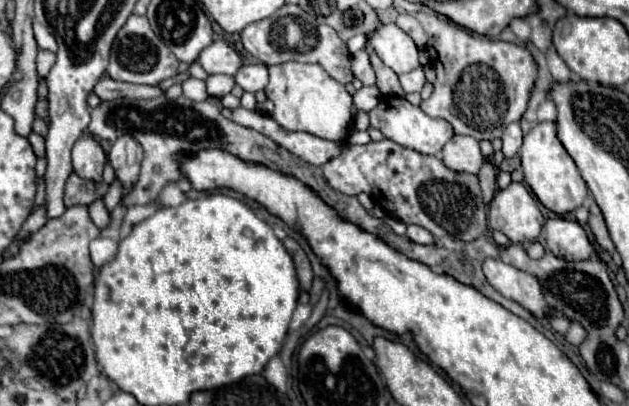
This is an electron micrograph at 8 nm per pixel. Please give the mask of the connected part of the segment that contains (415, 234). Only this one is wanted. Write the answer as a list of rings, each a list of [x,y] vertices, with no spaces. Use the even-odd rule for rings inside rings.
[[[415,224],[407,226],[406,236],[409,240],[417,242],[417,244],[435,244],[435,238],[425,228]]]

